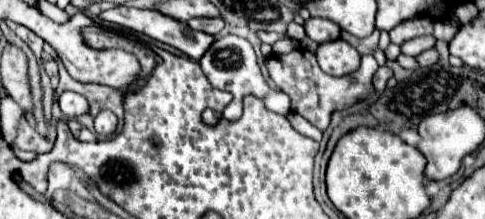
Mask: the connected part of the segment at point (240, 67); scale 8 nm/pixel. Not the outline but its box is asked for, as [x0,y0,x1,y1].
[200,35,290,121]

